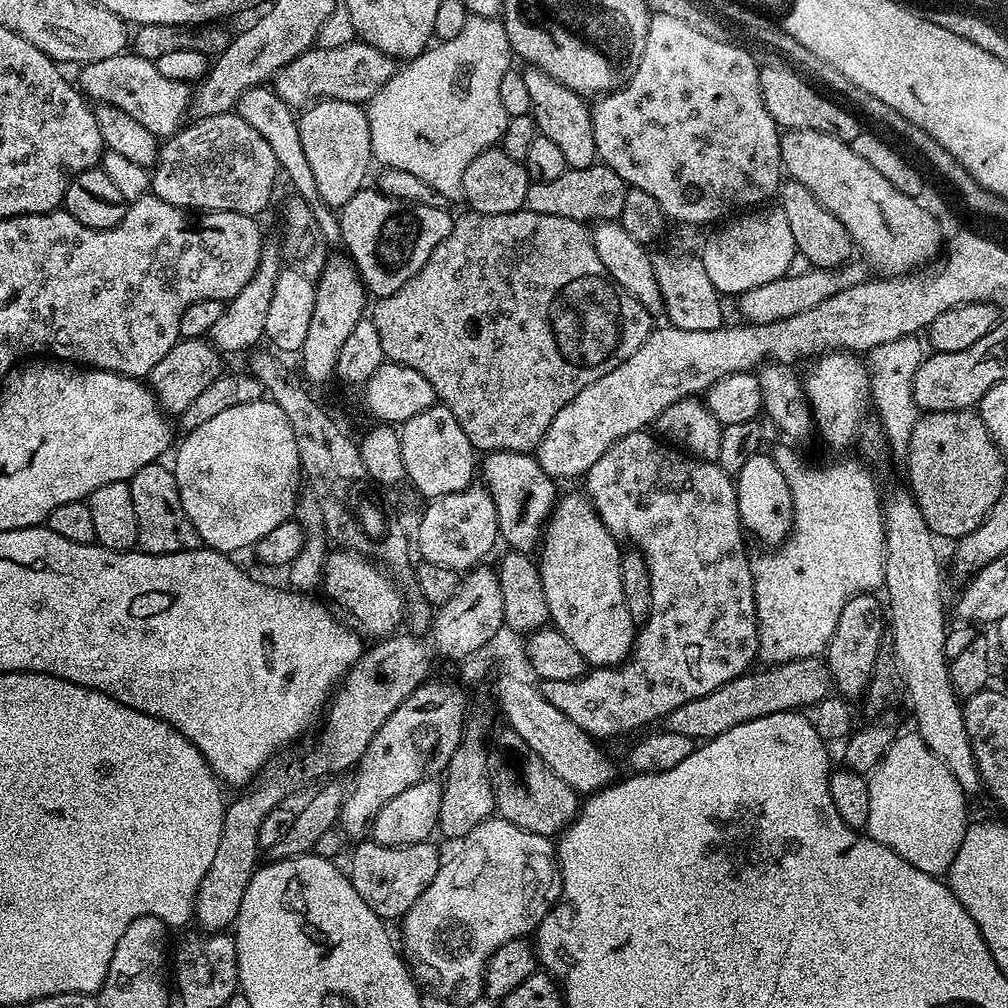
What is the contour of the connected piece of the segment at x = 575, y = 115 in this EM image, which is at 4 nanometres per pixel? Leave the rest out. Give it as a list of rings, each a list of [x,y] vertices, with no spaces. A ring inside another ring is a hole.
[[[528,66],[523,69],[523,73],[526,78],[526,91],[530,94],[530,114],[536,120],[539,135],[550,138],[550,142],[562,149],[569,168],[585,168],[597,163],[589,101],[574,90],[562,86],[562,82],[550,78],[550,74],[546,74],[541,68]]]

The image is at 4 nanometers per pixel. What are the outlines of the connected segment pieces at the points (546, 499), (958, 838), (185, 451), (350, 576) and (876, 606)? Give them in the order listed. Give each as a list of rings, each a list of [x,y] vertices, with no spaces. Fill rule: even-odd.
[[[516,451],[487,453],[480,464],[480,476],[483,476],[483,485],[494,498],[501,541],[505,541],[511,551],[535,553],[544,534],[544,525],[556,506],[557,481],[542,470],[535,455]]]
[[[897,739],[868,780],[870,817],[867,835],[894,850],[912,866],[935,876],[947,873],[957,856],[970,822],[967,795],[944,762],[922,741],[900,744]]]
[[[261,398],[234,406],[183,439],[175,445],[176,464],[171,470],[178,482],[182,510],[207,547],[237,554],[293,519],[300,484],[302,488],[298,442],[294,442],[286,414],[272,400]]]
[[[343,550],[329,551],[324,562],[323,588],[325,594],[329,596],[327,599],[349,616],[347,619],[351,627],[359,632],[361,637],[387,638],[399,629],[396,627],[399,626],[400,619],[403,616],[405,619],[406,601],[403,592],[396,587],[387,571],[369,557]]]
[[[872,594],[855,596],[846,602],[846,606],[842,606],[842,614],[838,614],[838,626],[826,649],[826,663],[835,691],[845,698],[863,697],[882,643],[880,635],[886,632],[886,612],[876,598]]]

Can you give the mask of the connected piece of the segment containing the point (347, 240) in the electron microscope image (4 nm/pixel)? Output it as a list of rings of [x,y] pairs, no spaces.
[[[365,186],[358,194],[354,194],[354,198],[350,198],[350,202],[346,202],[343,208],[339,209],[338,217],[341,224],[343,251],[359,270],[365,289],[371,295],[373,292],[373,297],[376,298],[402,290],[402,286],[406,286],[406,282],[410,282],[410,278],[414,278],[414,274],[418,274],[418,270],[426,266],[426,258],[434,254],[434,246],[438,246],[438,242],[442,242],[442,238],[450,234],[454,219],[453,213],[450,213],[448,208],[422,206],[398,198],[390,198],[372,186]]]

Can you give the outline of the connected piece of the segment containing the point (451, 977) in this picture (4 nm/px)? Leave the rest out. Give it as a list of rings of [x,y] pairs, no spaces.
[[[489,818],[474,826],[474,830],[470,830],[470,834],[459,841],[457,848],[460,849],[449,860],[447,857],[441,863],[434,882],[422,890],[418,902],[414,902],[414,906],[410,906],[402,918],[403,951],[407,959],[413,965],[416,963],[424,971],[425,978],[436,987],[433,988],[435,995],[464,1006],[481,999],[484,967],[488,965],[494,950],[511,940],[527,937],[539,928],[542,918],[548,913],[548,891],[552,888],[552,879],[557,879],[558,872],[553,861],[552,864],[548,861],[548,855],[554,852],[554,844],[549,837],[520,829],[499,818]]]

